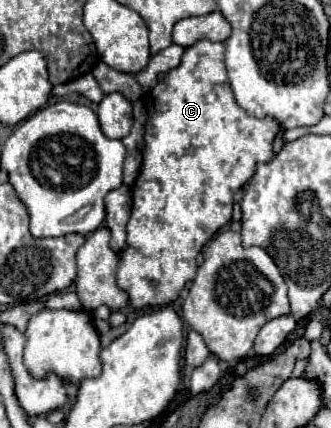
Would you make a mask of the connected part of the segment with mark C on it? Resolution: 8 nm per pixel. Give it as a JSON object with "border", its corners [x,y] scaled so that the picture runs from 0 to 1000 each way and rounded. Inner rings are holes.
{"border":[[[625,91],[595,96],[589,105],[565,110],[553,124],[547,147],[517,161],[511,171],[498,171],[498,185],[486,185],[450,217],[444,217],[444,287],[438,287],[438,343],[432,343],[432,390],[426,404],[414,414],[414,423],[402,428],[396,446],[402,446],[402,493],[396,493],[396,512],[384,521],[384,586],[366,591],[360,600],[360,633],[353,633],[353,666],[360,675],[372,675],[390,689],[390,703],[408,722],[432,722],[432,717],[498,717],[535,703],[547,675],[559,671],[565,657],[577,657],[589,647],[595,633],[595,596],[607,591],[613,572],[674,530],[698,516],[698,493],[704,493],[704,451],[716,442],[728,442],[764,409],[770,386],[776,386],[776,367],[795,367],[795,376],[825,371],[825,329],[837,320],[837,311],[849,306],[849,287],[825,273],[758,273],[746,269],[746,259],[734,250],[722,250],[722,241],[710,236],[704,208],[692,203],[692,185],[686,185],[686,166],[680,166],[680,105],[674,100],[644,100]]]}

